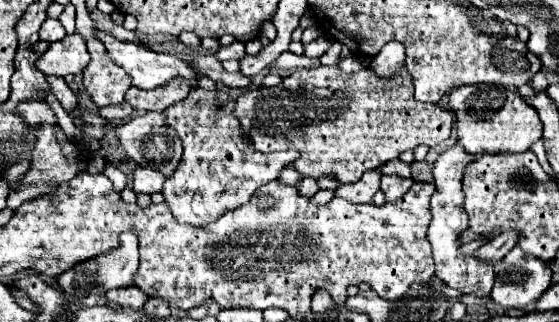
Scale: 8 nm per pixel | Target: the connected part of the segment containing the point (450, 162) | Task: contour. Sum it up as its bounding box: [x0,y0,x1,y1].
[428,144,494,298]

